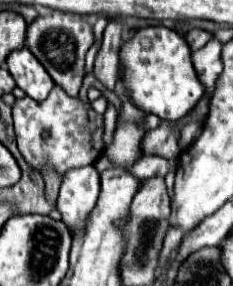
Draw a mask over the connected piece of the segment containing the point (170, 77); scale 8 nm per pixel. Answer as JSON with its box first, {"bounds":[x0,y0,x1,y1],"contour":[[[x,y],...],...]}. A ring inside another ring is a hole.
{"bounds":[119,26,205,120],"contour":[[[149,26],[137,30],[135,36],[121,46],[119,60],[123,64],[123,80],[133,104],[147,114],[157,114],[161,120],[181,120],[205,94],[191,62],[191,48],[181,34],[165,26]],[[145,40],[149,46],[143,46]]]}

